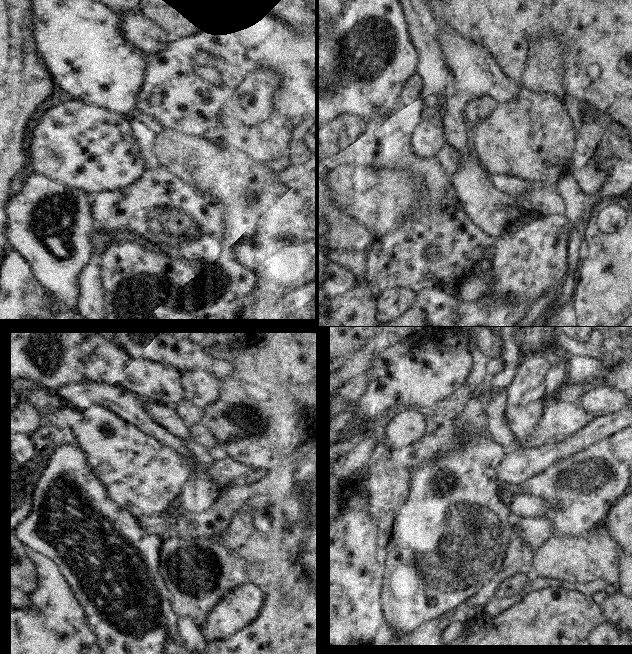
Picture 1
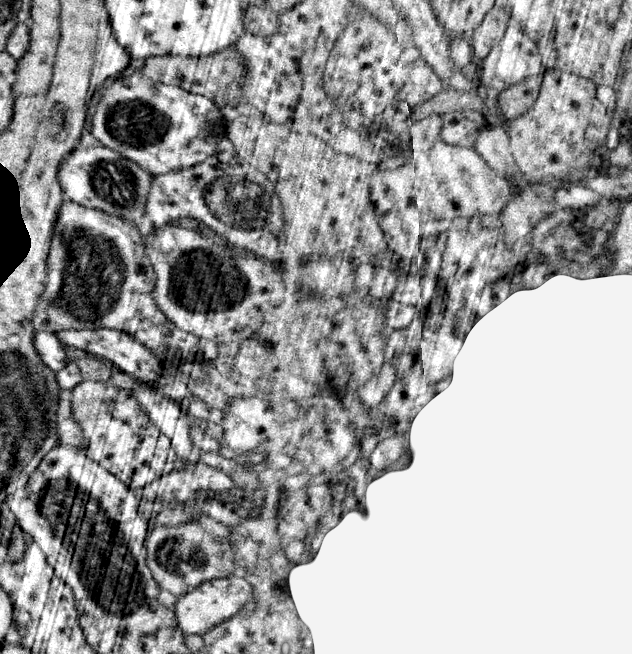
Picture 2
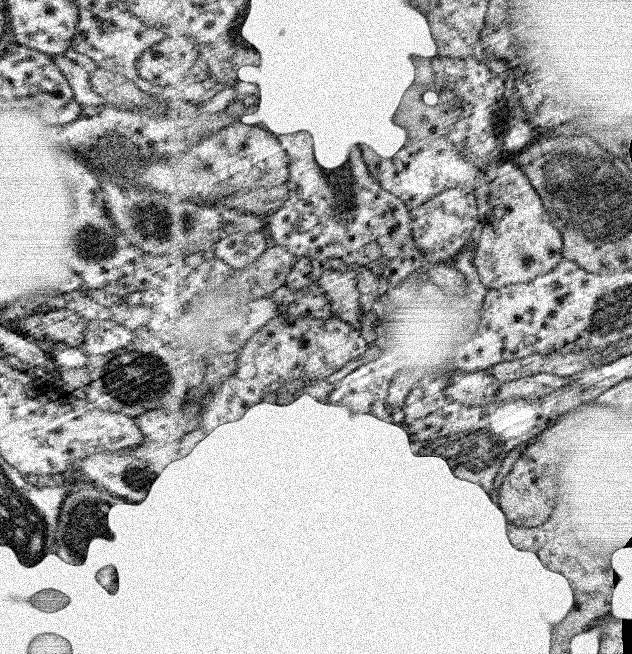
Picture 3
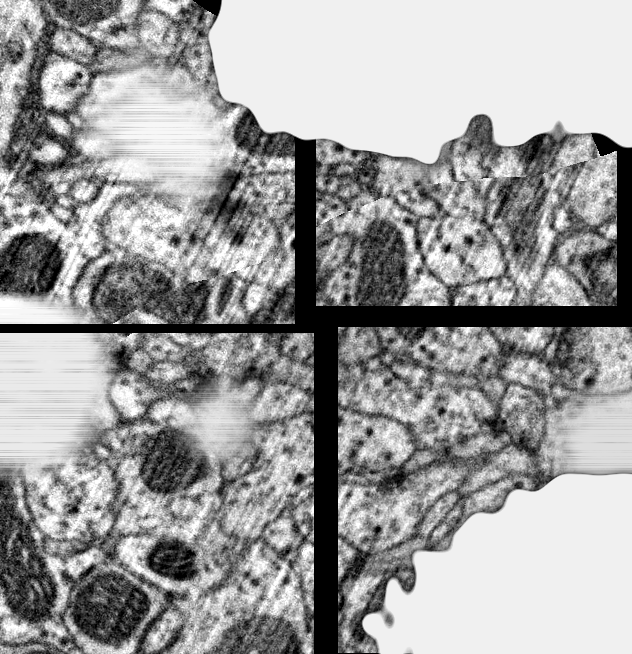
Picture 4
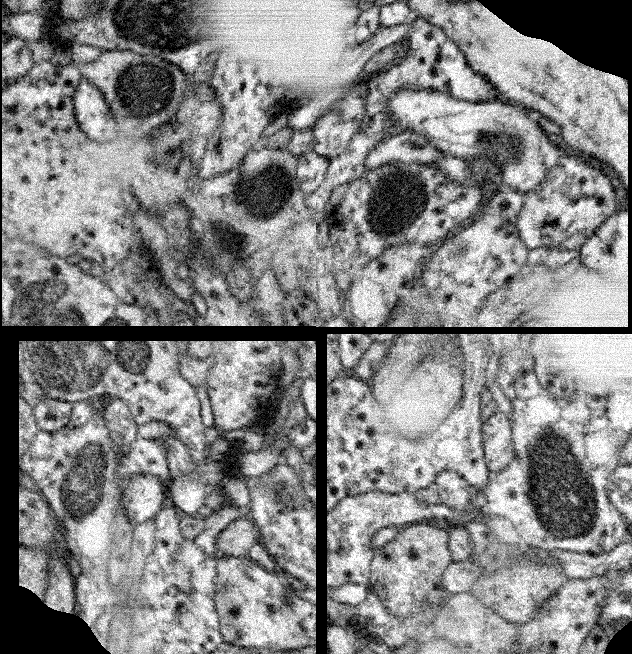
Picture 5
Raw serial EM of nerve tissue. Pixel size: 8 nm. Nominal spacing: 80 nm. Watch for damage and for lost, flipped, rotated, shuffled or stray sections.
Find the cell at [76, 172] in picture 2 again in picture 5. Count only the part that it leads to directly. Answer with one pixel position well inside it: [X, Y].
[496, 128]

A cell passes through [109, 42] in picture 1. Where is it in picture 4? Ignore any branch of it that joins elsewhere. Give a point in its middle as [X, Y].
[62, 84]

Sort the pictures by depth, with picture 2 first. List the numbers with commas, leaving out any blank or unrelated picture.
2, 1, 5, 3, 4

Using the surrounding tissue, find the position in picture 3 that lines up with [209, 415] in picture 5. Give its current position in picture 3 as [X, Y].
[360, 360]

